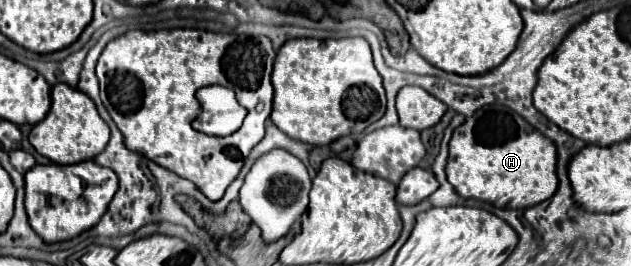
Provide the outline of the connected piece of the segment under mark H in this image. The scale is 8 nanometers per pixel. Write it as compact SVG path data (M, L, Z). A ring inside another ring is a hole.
M485 107L475 115L465 119L451 137L449 143L449 161L447 161L447 179L457 191L457 195L465 199L479 199L491 203L493 207L507 209L527 209L545 199L549 199L557 191L557 175L555 175L557 151L551 139L543 137L533 125L529 125L523 117L519 117L513 109L507 107Z

